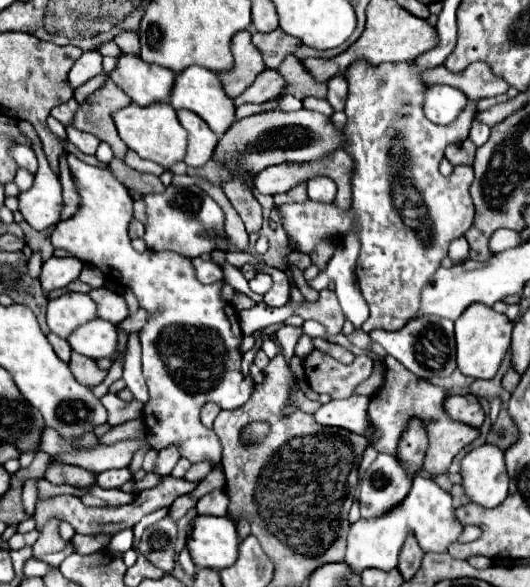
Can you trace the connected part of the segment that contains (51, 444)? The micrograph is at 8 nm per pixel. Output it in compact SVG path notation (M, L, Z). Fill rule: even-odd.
M43 428L43 440L39 442L39 450L49 454L49 456L55 456L55 454L61 454L61 452L71 452L73 448L73 442L67 442L59 436L59 432L55 432L53 428Z

